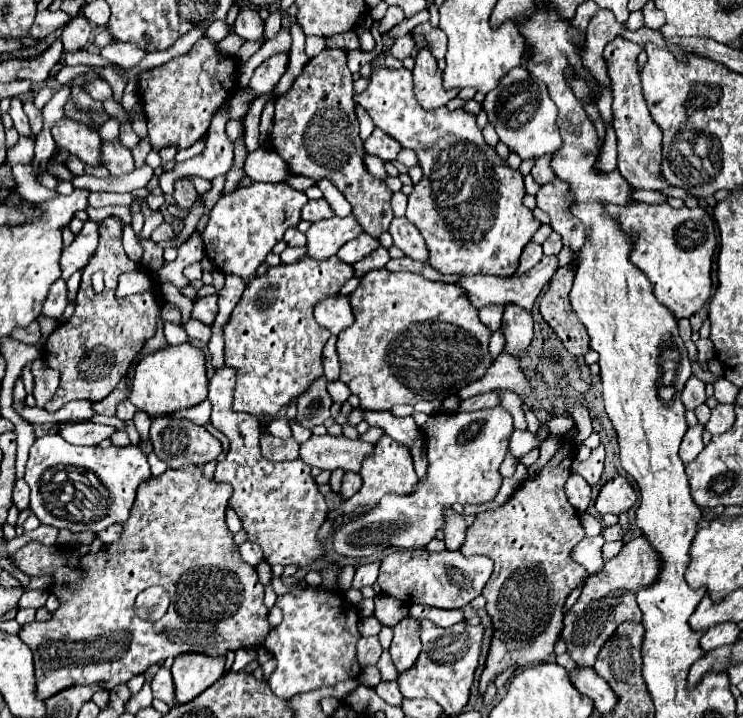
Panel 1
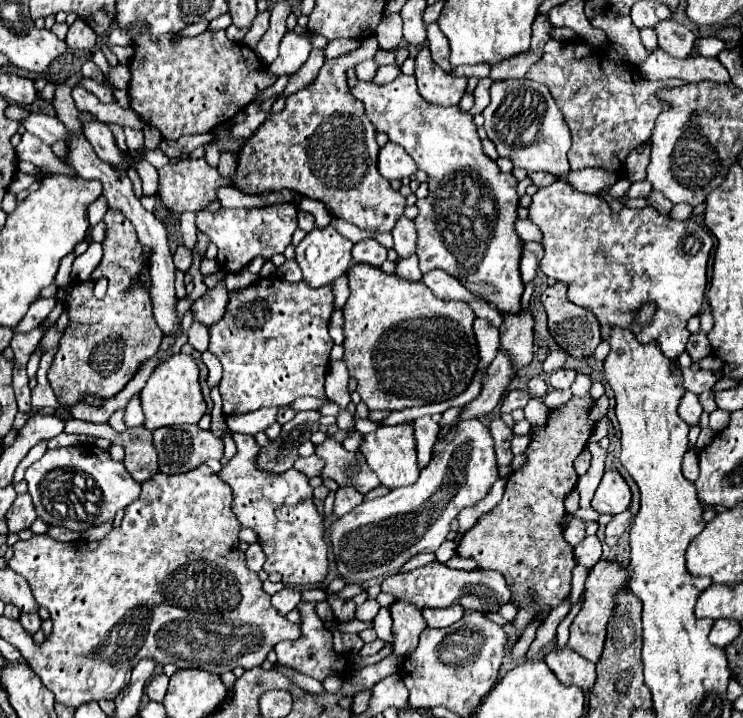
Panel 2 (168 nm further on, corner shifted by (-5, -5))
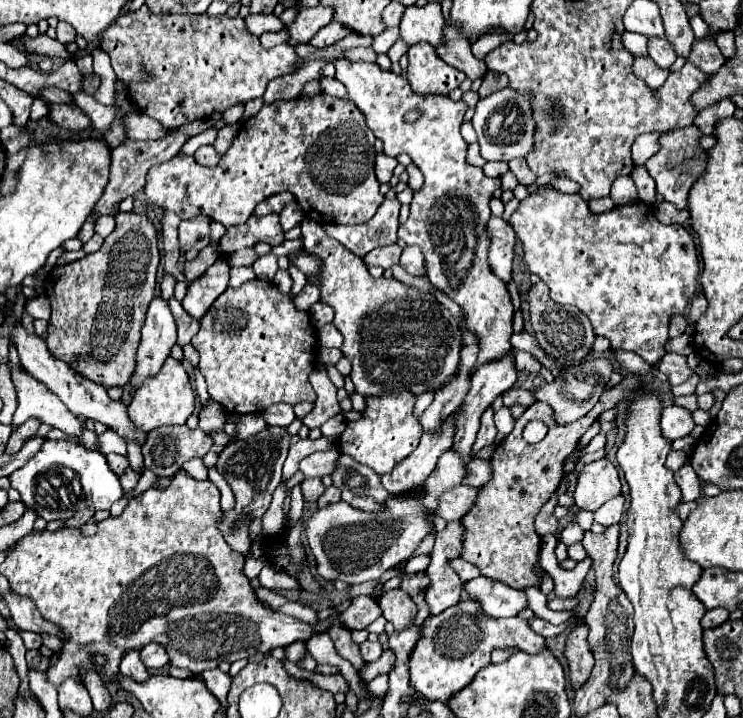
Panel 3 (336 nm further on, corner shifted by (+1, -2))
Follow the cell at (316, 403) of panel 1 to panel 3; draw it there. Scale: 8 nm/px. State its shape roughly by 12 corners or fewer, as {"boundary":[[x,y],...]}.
{"boundary":[[266,427],[228,443],[216,471],[236,499],[218,529],[250,551],[252,511],[282,483],[290,435]]}

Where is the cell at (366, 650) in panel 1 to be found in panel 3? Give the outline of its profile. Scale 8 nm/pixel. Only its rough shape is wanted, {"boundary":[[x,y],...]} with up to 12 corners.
{"boundary":[[378,641],[360,645],[364,661],[374,661],[382,655]]}

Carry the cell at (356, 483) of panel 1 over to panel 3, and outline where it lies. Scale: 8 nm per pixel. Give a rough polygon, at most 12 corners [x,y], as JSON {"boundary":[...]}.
{"boundary":[[328,487],[320,499],[316,501],[318,507],[326,507],[340,501],[338,489]]}

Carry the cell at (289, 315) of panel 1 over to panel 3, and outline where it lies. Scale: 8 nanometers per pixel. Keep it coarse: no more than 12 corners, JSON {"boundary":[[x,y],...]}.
{"boundary":[[228,287],[192,345],[230,415],[316,401],[290,295]]}

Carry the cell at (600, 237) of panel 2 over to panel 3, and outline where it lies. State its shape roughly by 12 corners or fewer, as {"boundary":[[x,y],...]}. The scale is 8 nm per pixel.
{"boundary":[[554,189],[510,225],[612,351],[662,359],[698,287],[690,231]]}

